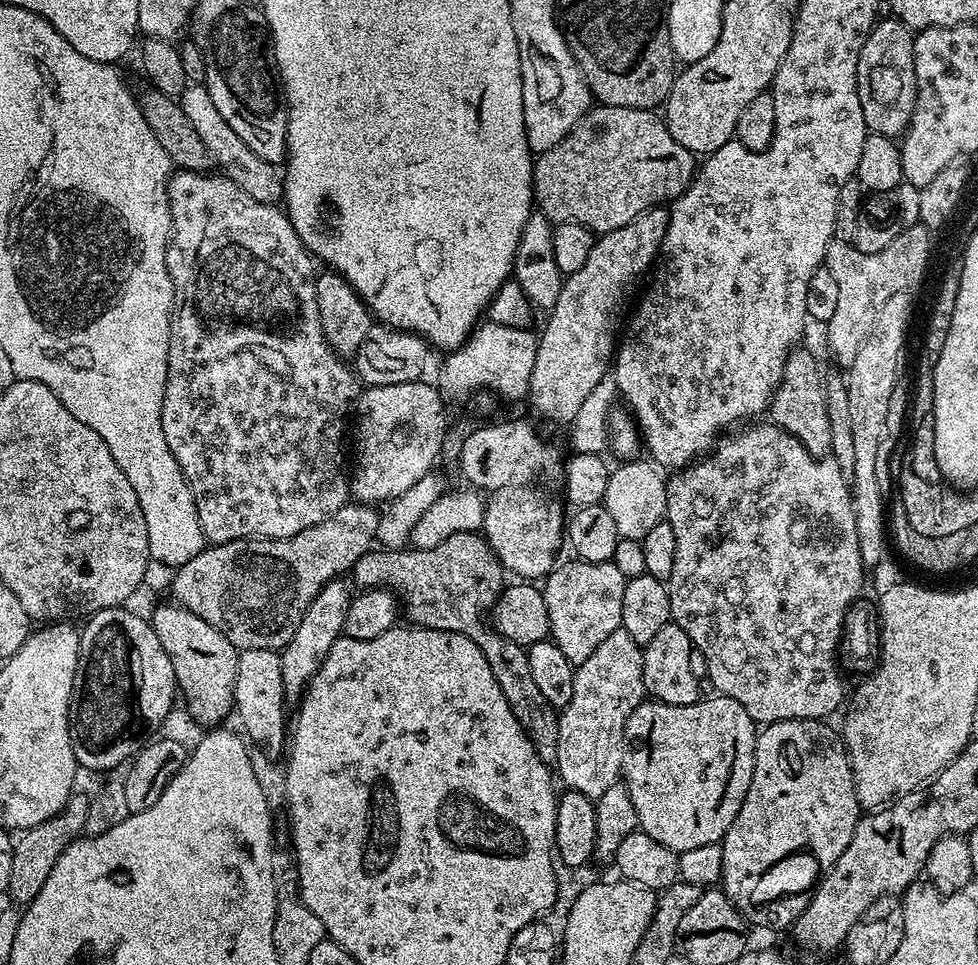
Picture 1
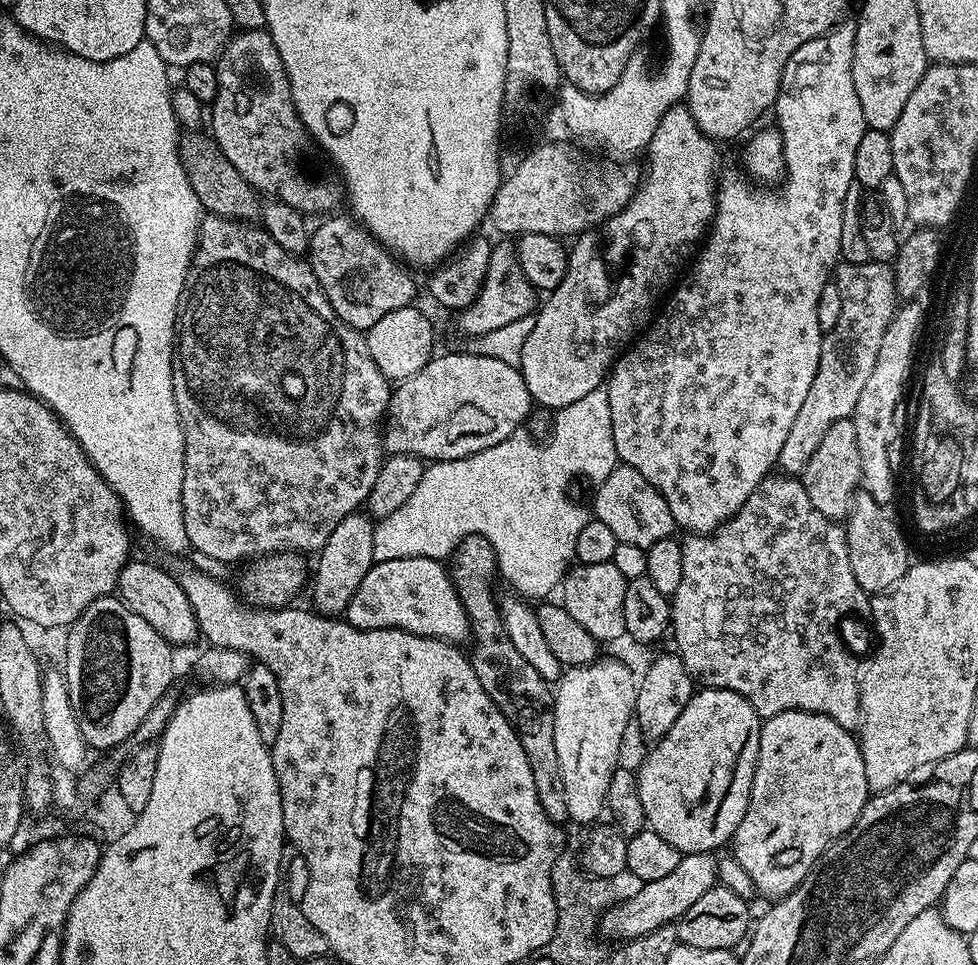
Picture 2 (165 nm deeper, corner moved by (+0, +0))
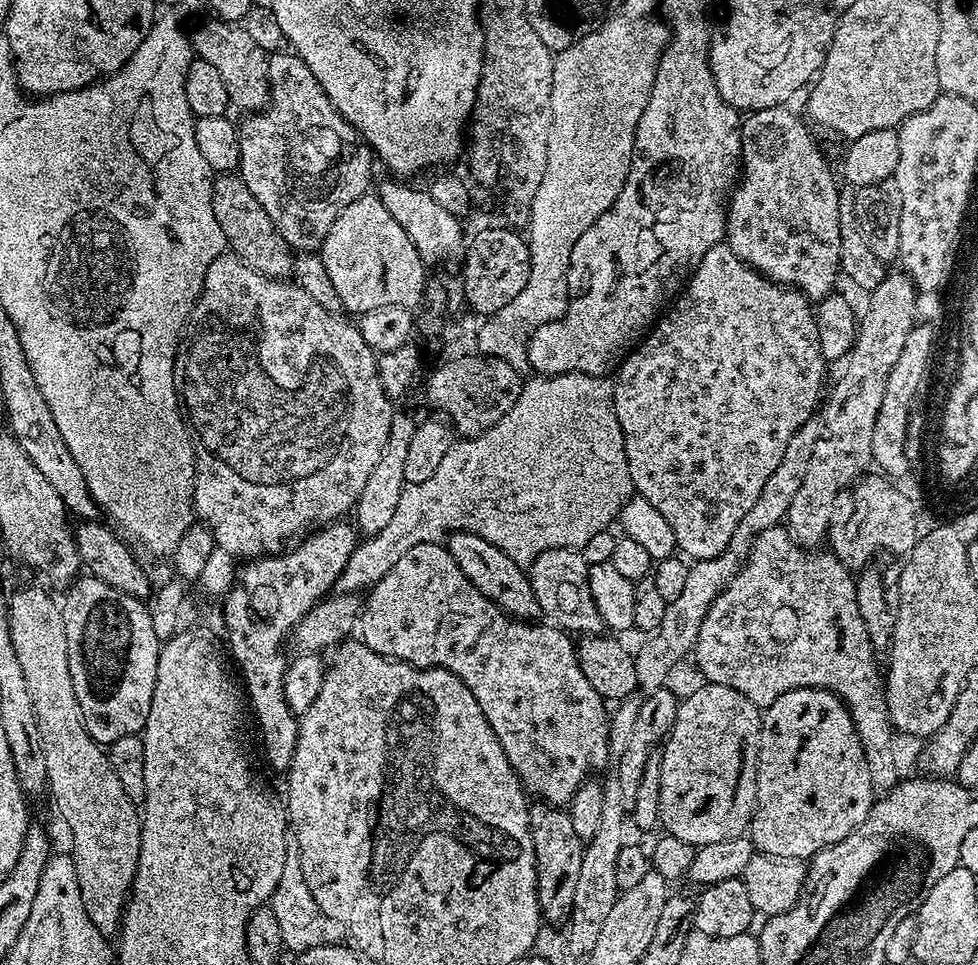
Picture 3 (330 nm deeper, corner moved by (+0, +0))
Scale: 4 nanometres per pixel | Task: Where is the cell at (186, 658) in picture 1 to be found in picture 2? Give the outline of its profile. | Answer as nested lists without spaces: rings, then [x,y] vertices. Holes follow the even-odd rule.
[[[129,559],[116,583],[119,599],[128,605],[128,609],[138,618],[150,622],[154,630],[163,640],[173,646],[188,646],[197,639],[198,629],[194,612],[186,594],[175,575],[163,572],[154,564],[147,564],[144,560]]]

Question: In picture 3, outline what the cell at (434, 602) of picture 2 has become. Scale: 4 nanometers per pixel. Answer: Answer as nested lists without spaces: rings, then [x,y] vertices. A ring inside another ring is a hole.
[[[443,543],[410,546],[408,550],[400,554],[389,572],[367,589],[366,595],[363,597],[359,615],[356,617],[355,631],[358,633],[358,639],[366,646],[370,646],[370,650],[374,650],[383,656],[389,656],[391,660],[405,660],[406,663],[416,664],[419,668],[445,668],[458,678],[462,678],[462,682],[466,682],[470,694],[474,694],[474,698],[478,698],[478,706],[482,706],[482,714],[486,714],[486,722],[490,722],[498,742],[502,742],[502,750],[506,750],[506,758],[512,769],[518,774],[525,793],[539,798],[545,804],[567,805],[581,784],[589,779],[588,771],[591,768],[600,768],[606,762],[609,763],[608,721],[610,719],[610,708],[604,697],[598,694],[598,690],[594,690],[594,686],[590,686],[586,674],[582,674],[582,668],[578,666],[576,644],[573,637],[565,629],[551,622],[540,624],[541,622],[529,622],[505,616],[504,611],[498,605],[490,602],[490,598],[482,595],[468,581],[466,574],[462,574],[462,570],[458,570],[458,562],[454,562],[454,558]]]

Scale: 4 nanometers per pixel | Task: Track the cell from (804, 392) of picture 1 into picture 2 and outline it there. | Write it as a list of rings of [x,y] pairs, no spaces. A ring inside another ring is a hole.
[[[850,418],[834,422],[834,426],[826,430],[814,454],[810,454],[810,462],[802,474],[802,483],[806,494],[810,494],[810,502],[814,502],[814,510],[828,520],[843,521],[848,515],[848,507],[852,505],[852,496],[861,487],[861,470],[854,422]]]

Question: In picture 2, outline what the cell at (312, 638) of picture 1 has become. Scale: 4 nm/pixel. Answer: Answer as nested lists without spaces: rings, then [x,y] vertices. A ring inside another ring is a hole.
[[[357,510],[342,518],[342,522],[334,526],[334,534],[330,534],[320,547],[310,584],[313,587],[311,607],[321,616],[336,618],[347,613],[350,598],[354,598],[358,586],[362,586],[362,578],[366,578],[374,563],[374,532],[373,521],[363,511]]]

